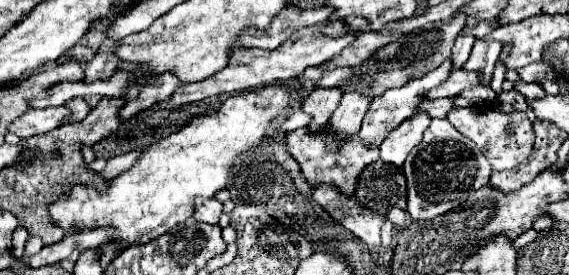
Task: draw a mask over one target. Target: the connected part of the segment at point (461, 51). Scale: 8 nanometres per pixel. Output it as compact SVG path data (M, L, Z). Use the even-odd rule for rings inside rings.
M464 34L464 36L458 36L456 38L456 44L454 44L454 50L452 50L452 56L450 56L454 70L460 70L464 66L464 62L470 56L470 50L472 50L474 40L476 38L472 34Z

